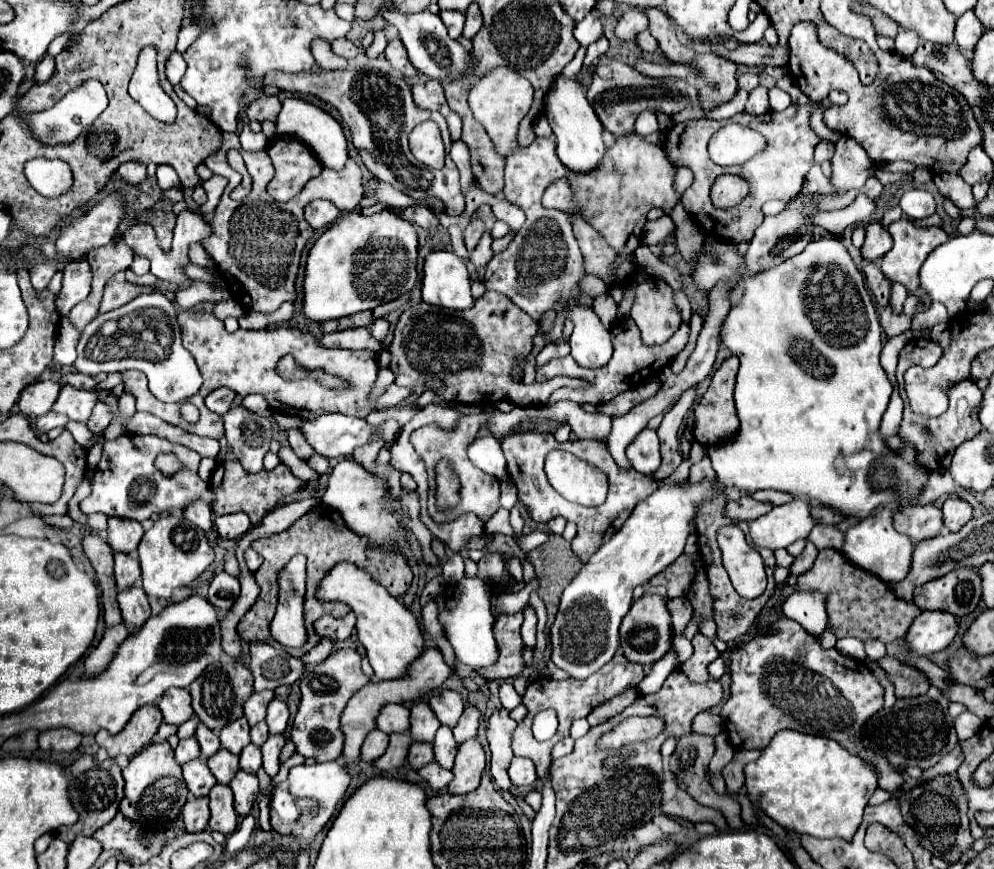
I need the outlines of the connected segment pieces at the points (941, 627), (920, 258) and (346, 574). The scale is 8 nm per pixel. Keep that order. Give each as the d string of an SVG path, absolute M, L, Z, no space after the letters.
M924 610L906 632L906 650L916 656L936 654L954 640L956 632L956 616L938 610Z
M902 218L902 220L890 224L890 226L888 226L888 232L890 232L892 240L894 240L894 246L892 246L892 250L882 258L880 270L882 270L882 274L884 274L892 284L900 282L900 284L906 286L908 292L916 292L918 286L920 286L918 272L920 272L924 260L928 258L928 254L930 254L934 248L938 248L940 244L944 244L944 242L948 240L948 234L946 234L942 228L936 228L936 226L932 226L932 228L916 228L916 226L914 226L910 220L906 220L906 218Z
M344 562L334 566L322 580L318 598L348 602L348 606L358 618L356 622L358 640L364 644L368 660L378 680L396 680L406 676L410 664L424 652L424 638L418 618L394 596L390 596L384 586L376 584L368 574L358 570L354 564Z

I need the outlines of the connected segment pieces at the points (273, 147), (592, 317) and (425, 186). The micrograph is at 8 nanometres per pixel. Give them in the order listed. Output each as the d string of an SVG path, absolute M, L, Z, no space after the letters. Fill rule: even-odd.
M276 136L266 148L266 154L276 168L276 176L268 192L278 198L298 196L308 182L308 174L310 178L316 178L322 172L322 164L314 156L314 152L308 150L306 144L296 138L292 140L290 136Z
M558 304L556 310L560 312L560 308L568 308L568 318L574 322L574 332L570 336L572 358L584 368L606 366L612 358L612 340L594 310L586 306L570 308L568 304Z
M312 70L312 72L300 72L300 74L284 74L284 72L270 72L266 76L266 84L278 86L288 92L302 92L312 94L326 104L334 106L340 112L340 118L348 124L352 132L352 142L356 150L362 156L364 166L378 178L388 184L392 184L396 190L402 190L404 194L412 198L438 198L444 202L448 216L458 216L464 212L464 198L460 194L460 176L458 168L452 162L450 156L446 156L446 166L442 170L430 170L428 166L422 166L414 156L408 152L408 134L418 122L434 120L442 132L446 152L450 150L450 132L446 126L446 120L438 112L420 112L416 104L412 104L412 94L408 84L392 86L388 76L372 72L370 70Z

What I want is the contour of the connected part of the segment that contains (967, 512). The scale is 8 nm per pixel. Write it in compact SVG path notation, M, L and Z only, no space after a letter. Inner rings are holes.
M948 498L944 502L942 512L944 512L944 526L950 532L960 530L972 518L972 506L962 498Z

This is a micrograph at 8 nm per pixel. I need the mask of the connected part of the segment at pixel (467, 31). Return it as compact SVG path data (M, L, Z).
M476 2L470 4L470 8L466 10L466 26L464 26L464 38L474 38L476 32L482 26L482 14Z

